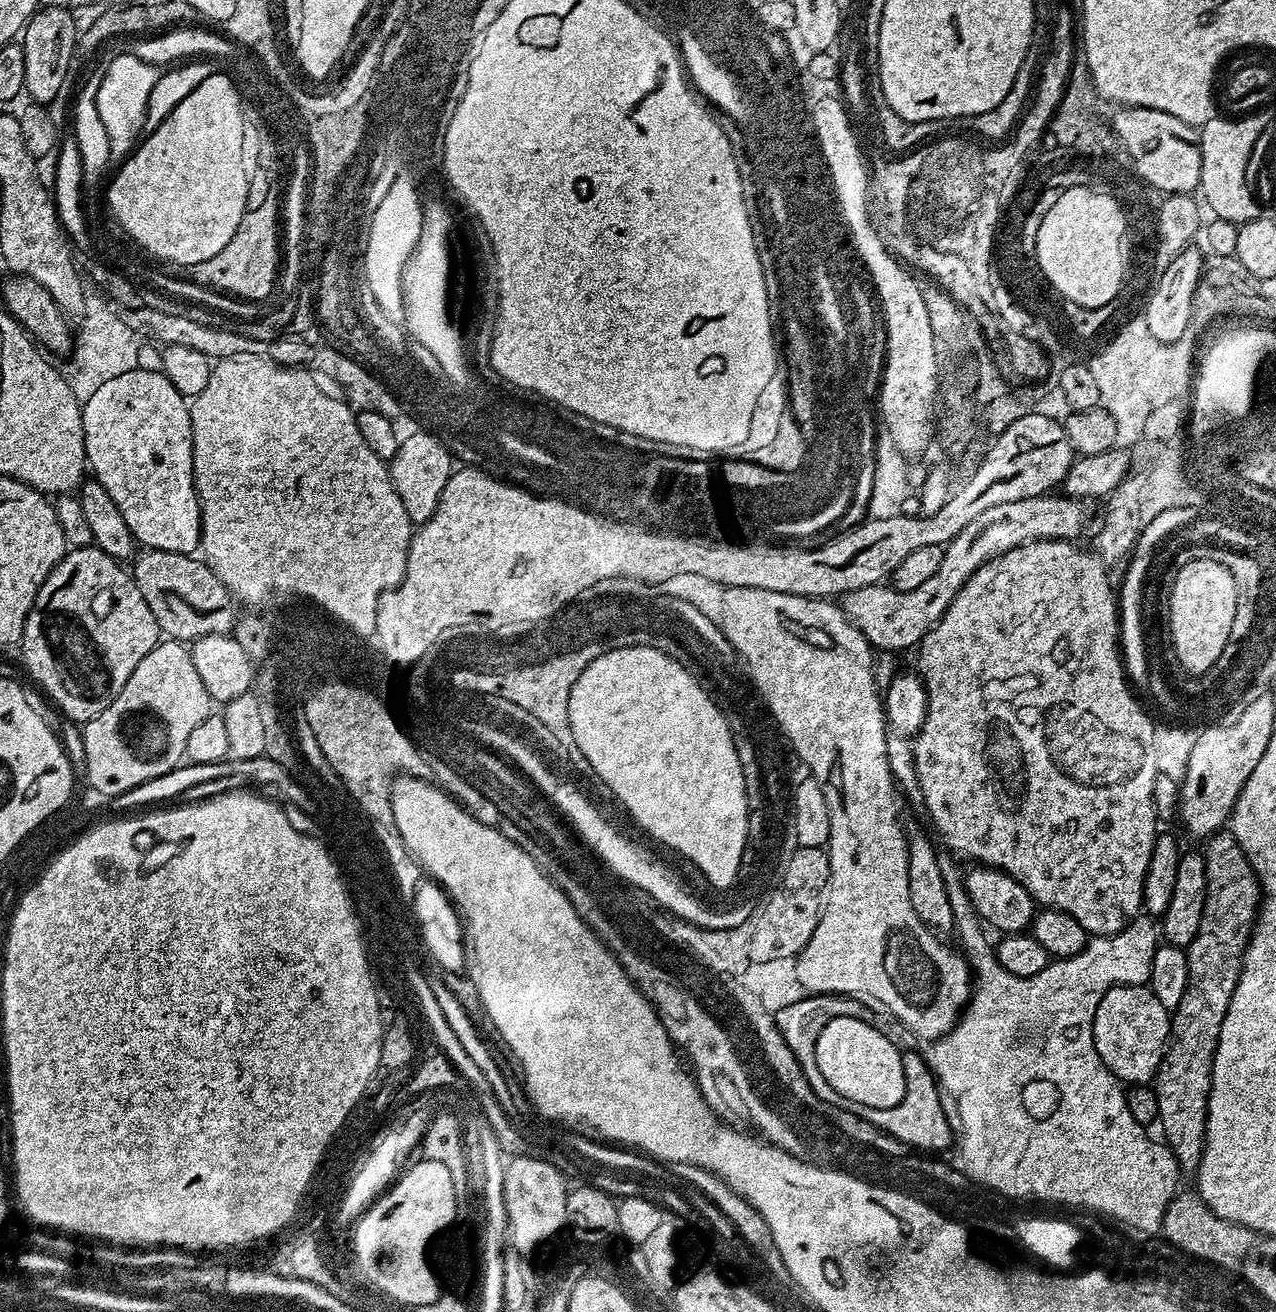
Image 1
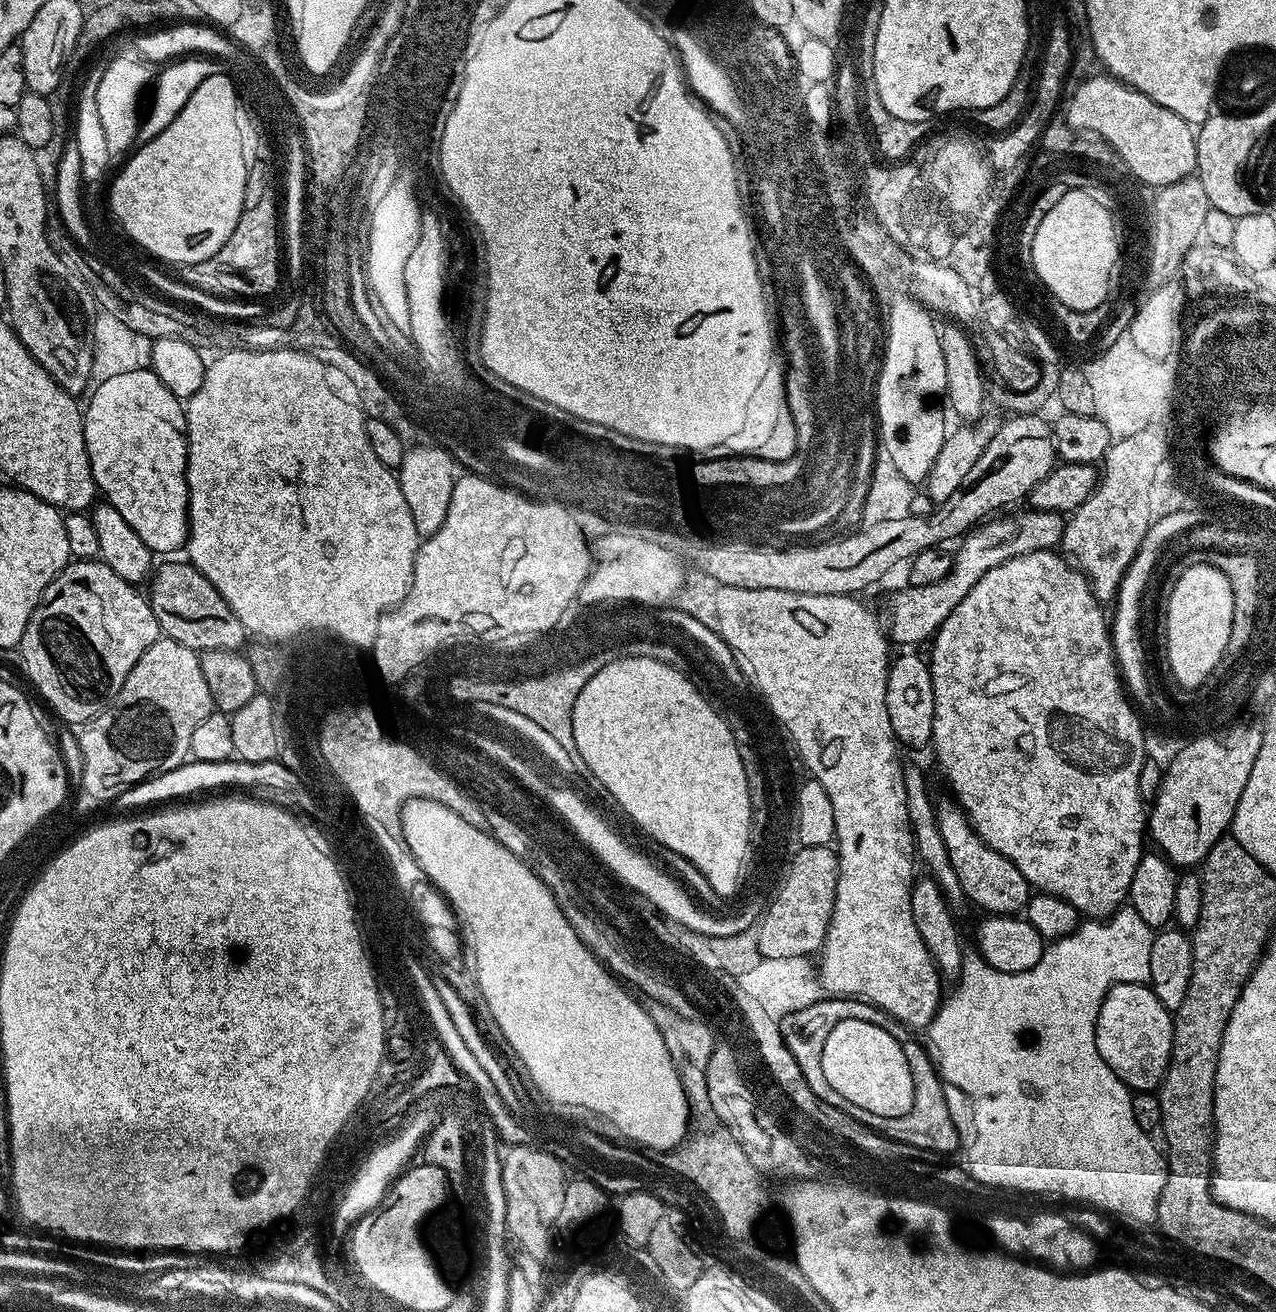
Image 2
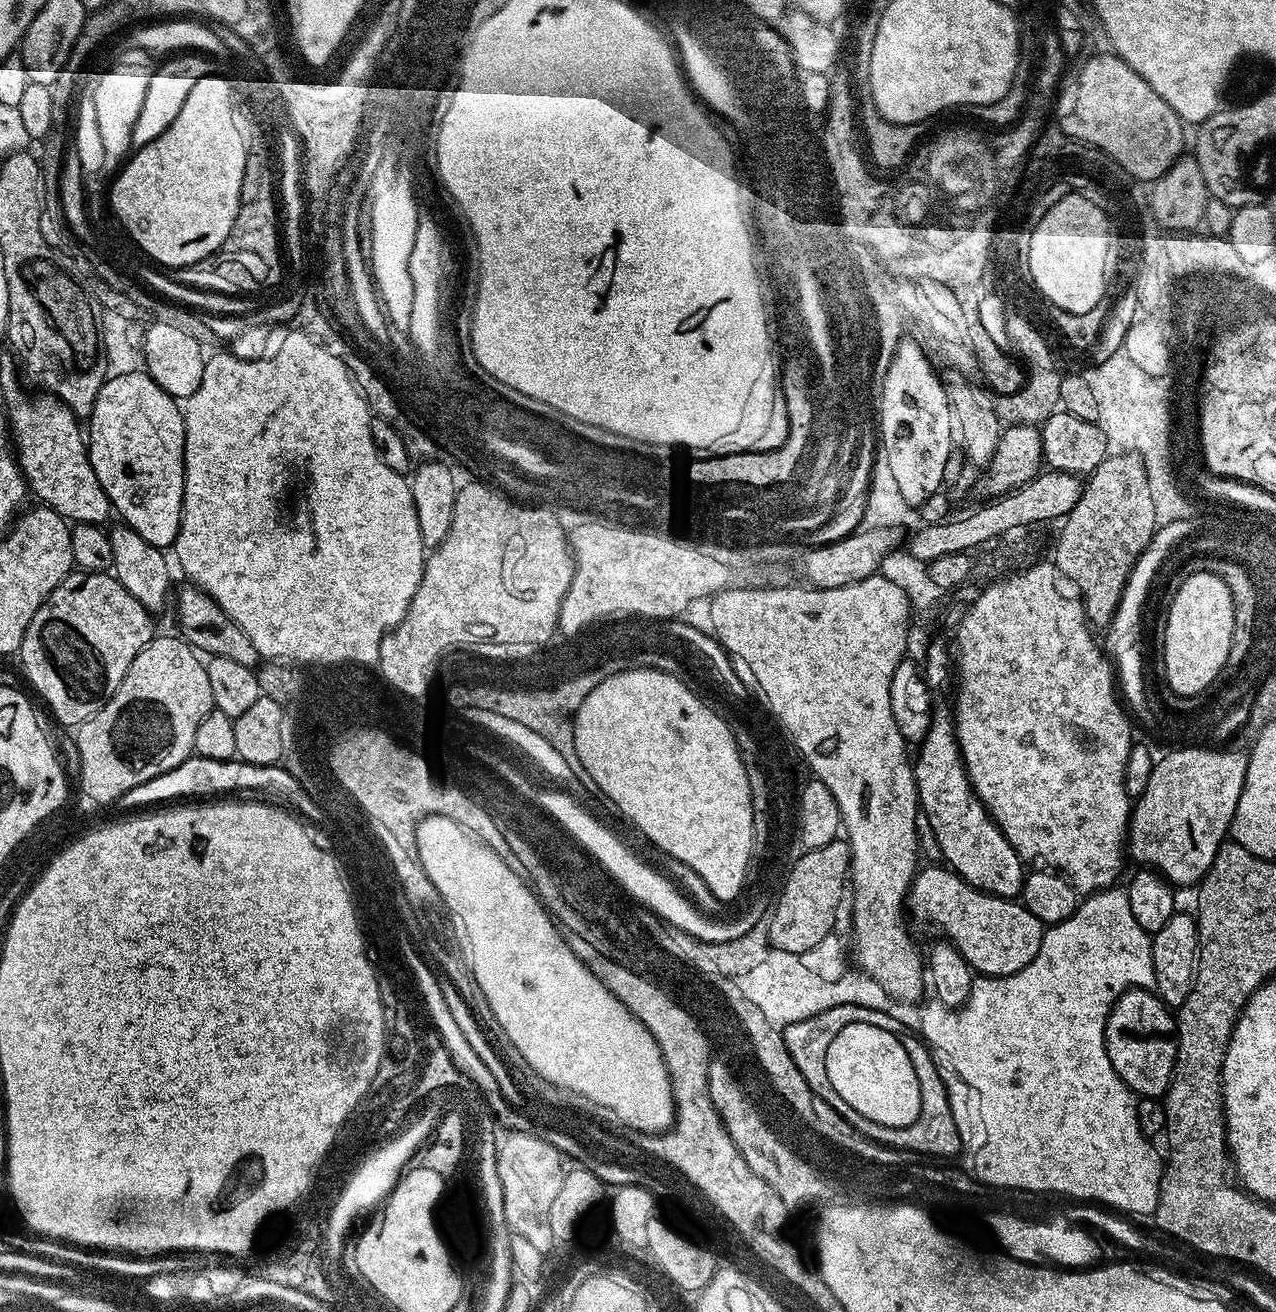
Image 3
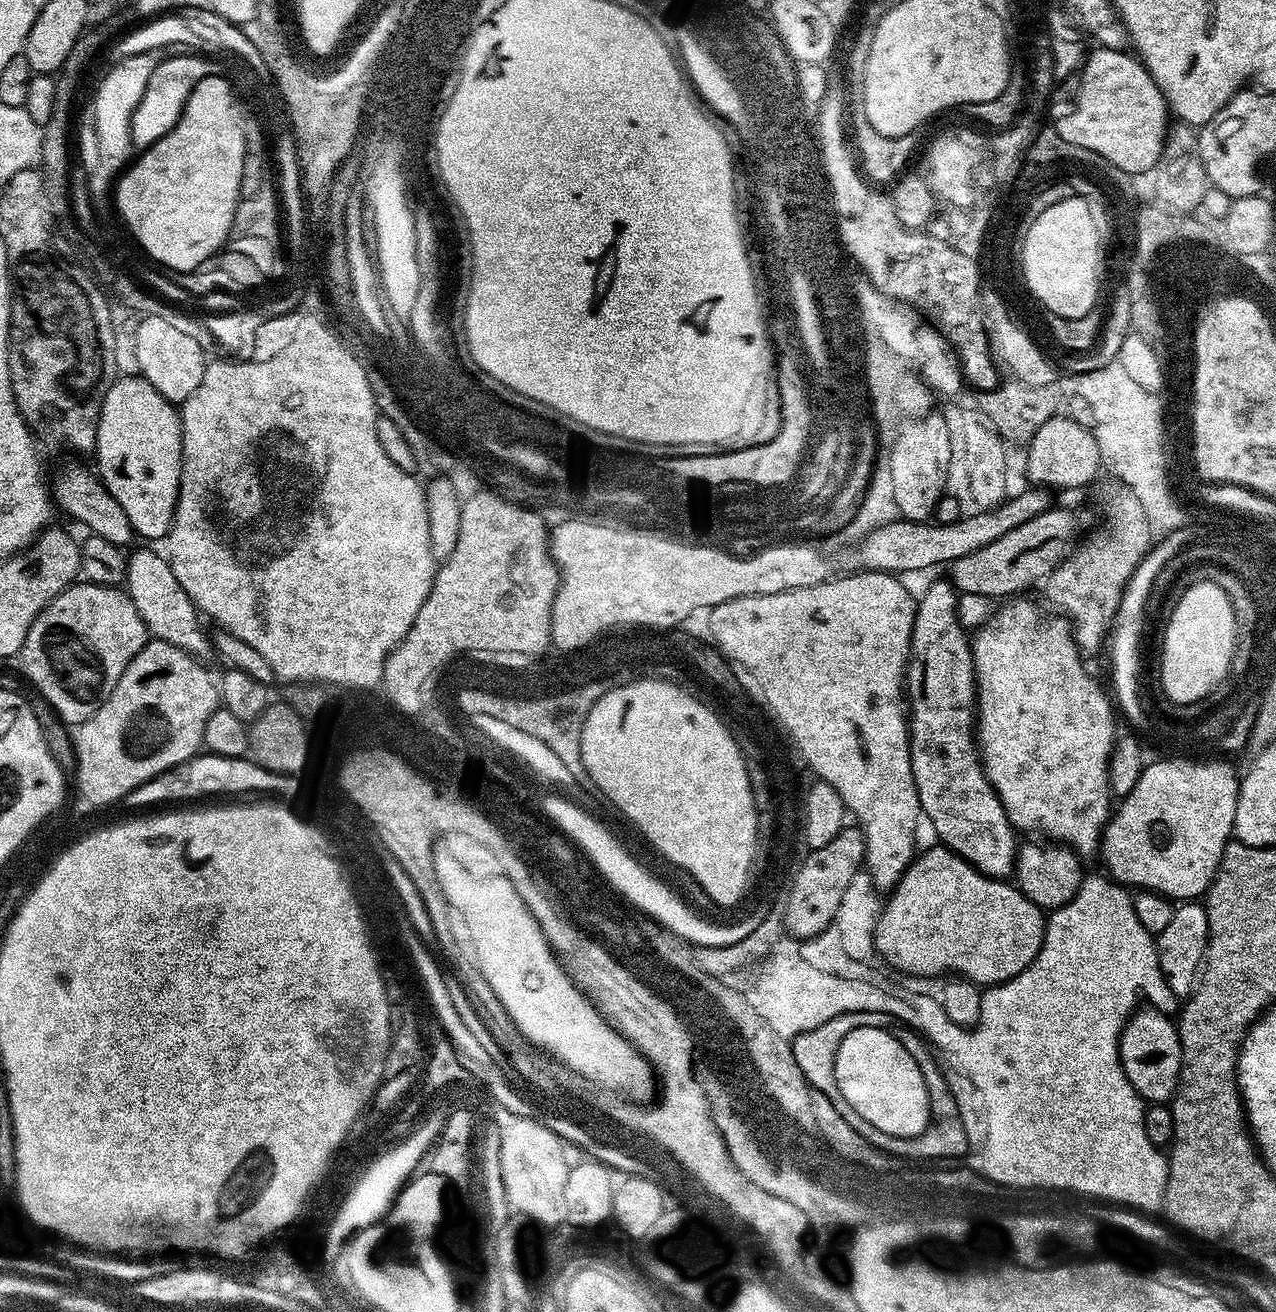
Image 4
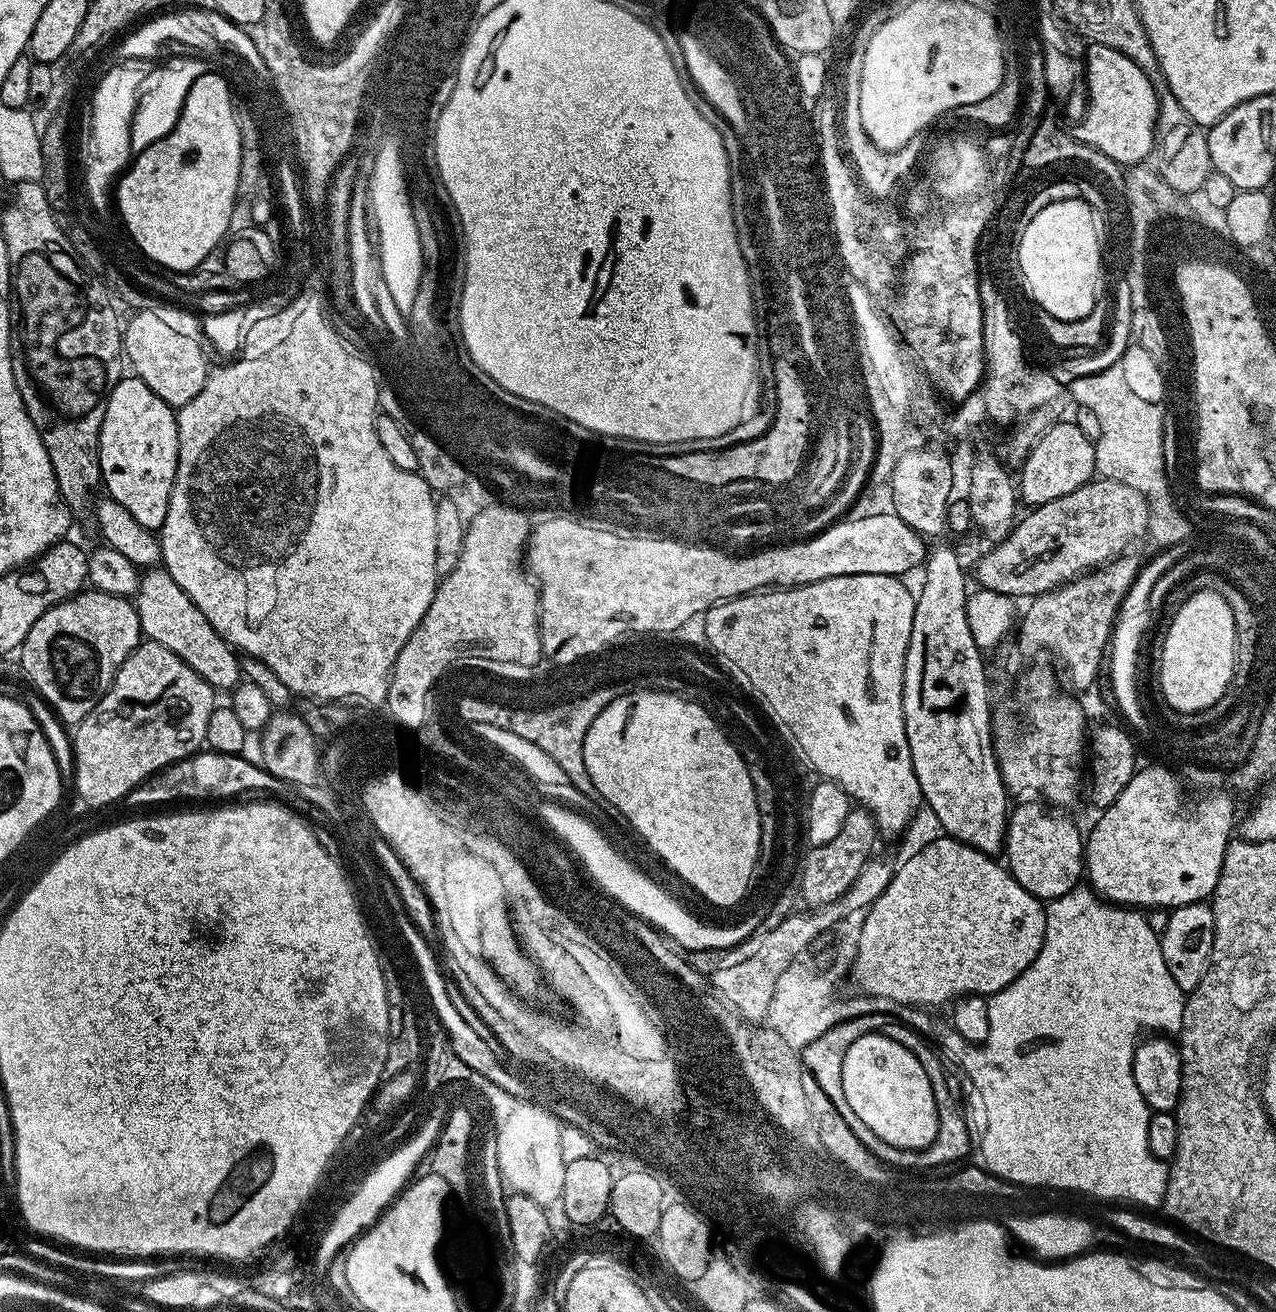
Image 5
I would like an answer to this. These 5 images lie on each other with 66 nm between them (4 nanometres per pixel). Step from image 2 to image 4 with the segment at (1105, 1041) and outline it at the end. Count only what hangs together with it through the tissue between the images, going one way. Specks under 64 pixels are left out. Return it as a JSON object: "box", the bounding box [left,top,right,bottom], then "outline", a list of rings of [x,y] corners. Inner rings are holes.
{"box":[1120,1006,1182,1104],"outline":[[[1140,1006],[1128,1017],[1120,1035],[1120,1061],[1124,1067],[1126,1078],[1130,1078],[1130,1086],[1139,1094],[1141,1100],[1148,1104],[1168,1104],[1178,1086],[1180,1067],[1182,1066],[1182,1046],[1177,1021],[1172,1021],[1166,1013],[1160,1012],[1156,1006]]]}

